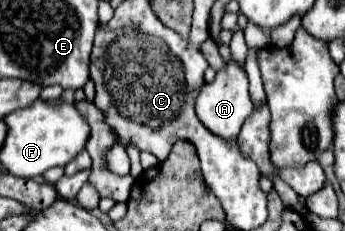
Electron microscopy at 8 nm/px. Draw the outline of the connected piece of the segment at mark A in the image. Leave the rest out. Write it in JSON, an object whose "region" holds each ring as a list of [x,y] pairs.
{"region":[[[218,45],[218,51],[226,59],[228,65],[224,67],[224,71],[216,73],[216,79],[212,83],[202,85],[200,95],[196,99],[196,115],[210,133],[230,141],[230,139],[236,139],[236,135],[240,133],[246,117],[252,113],[252,99],[250,99],[250,93],[248,93],[248,77],[240,67],[236,67],[236,63],[230,61],[228,47]]]}

